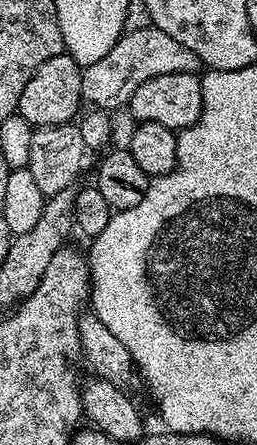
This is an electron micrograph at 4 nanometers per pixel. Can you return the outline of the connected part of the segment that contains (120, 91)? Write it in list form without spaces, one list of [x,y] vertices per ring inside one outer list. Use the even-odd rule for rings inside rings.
[[[143,25],[137,30],[129,29],[121,34],[114,48],[110,48],[102,60],[94,60],[94,64],[83,67],[82,96],[89,107],[114,112],[119,106],[127,107],[138,87],[154,76],[166,76],[174,72],[196,74],[201,69],[202,63],[198,56],[194,56],[194,52],[190,52],[190,48],[182,48],[182,44],[178,44],[174,36],[166,36],[162,28]]]

